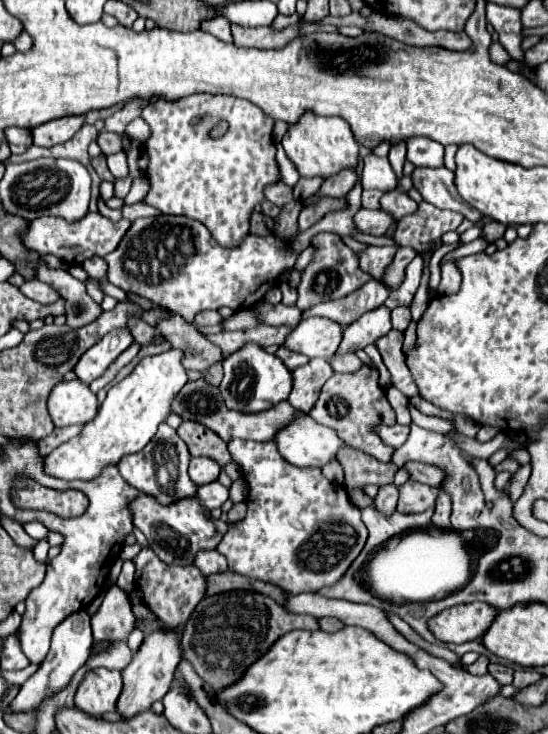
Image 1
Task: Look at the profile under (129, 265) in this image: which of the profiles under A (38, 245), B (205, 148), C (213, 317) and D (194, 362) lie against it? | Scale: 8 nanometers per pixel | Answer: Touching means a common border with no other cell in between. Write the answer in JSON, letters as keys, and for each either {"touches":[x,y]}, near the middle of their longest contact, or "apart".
{"A":{"touches":[119,241]},"B":{"touches":[207,228]},"C":{"touches":[204,310]},"D":{"touches":[180,316]}}

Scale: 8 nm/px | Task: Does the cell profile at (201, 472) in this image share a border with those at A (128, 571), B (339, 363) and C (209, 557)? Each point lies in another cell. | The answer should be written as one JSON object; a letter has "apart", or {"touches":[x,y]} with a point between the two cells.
{"A":"apart","B":"apart","C":"apart"}

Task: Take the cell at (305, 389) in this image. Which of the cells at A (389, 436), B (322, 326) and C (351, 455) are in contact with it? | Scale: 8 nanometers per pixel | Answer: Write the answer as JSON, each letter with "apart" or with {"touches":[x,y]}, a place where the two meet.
{"A":"apart","B":{"touches":[319,357]},"C":"apart"}

